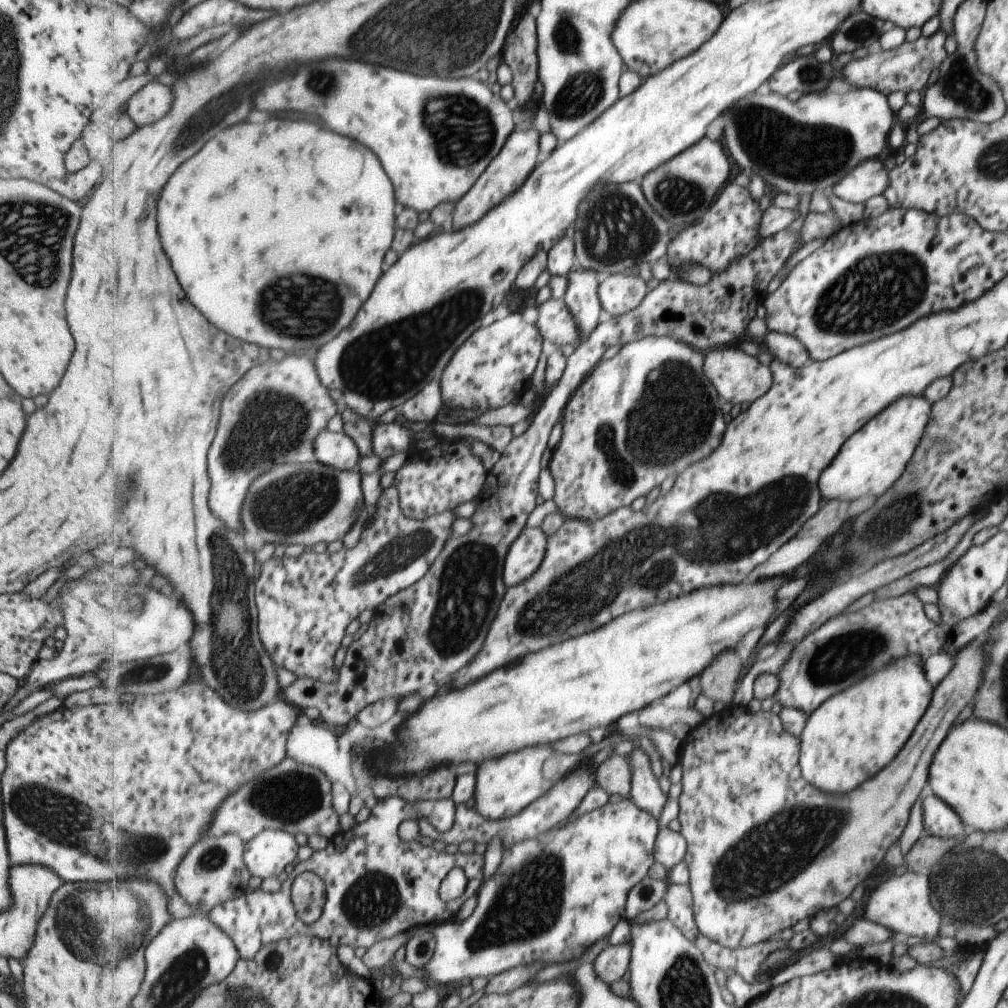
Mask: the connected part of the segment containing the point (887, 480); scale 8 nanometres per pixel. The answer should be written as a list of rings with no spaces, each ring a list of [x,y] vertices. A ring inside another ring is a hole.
[[[923,396],[901,398],[901,402],[893,402],[887,409],[877,414],[869,426],[863,426],[841,446],[841,454],[827,466],[825,474],[821,474],[821,496],[825,500],[841,500],[851,503],[858,498],[872,495],[880,496],[901,476],[911,454],[917,448],[925,422],[929,420],[932,404]]]

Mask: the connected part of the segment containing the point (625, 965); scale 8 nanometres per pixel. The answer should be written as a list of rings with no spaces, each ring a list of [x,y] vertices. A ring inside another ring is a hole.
[[[629,943],[616,946],[607,946],[594,960],[594,972],[599,974],[605,982],[621,981],[621,978],[630,971],[632,962],[632,947]]]

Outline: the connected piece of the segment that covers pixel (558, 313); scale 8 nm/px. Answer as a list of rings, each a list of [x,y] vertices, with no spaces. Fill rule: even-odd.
[[[551,297],[543,304],[539,304],[537,309],[536,325],[544,340],[559,347],[570,344],[575,348],[583,342],[580,327],[577,326],[572,311],[564,300]]]

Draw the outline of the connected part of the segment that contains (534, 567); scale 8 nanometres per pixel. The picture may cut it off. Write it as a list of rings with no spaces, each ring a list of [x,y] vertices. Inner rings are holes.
[[[527,525],[524,533],[513,542],[509,550],[504,570],[506,587],[513,588],[533,578],[536,572],[539,572],[548,550],[548,535],[542,528],[532,528]]]

